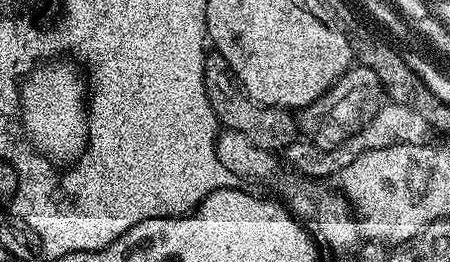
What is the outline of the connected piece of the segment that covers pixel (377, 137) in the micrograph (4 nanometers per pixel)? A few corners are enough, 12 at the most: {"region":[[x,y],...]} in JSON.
{"region":[[381,103],[342,146],[298,138],[286,150],[293,173],[336,178],[364,151],[429,139],[426,118]]}

